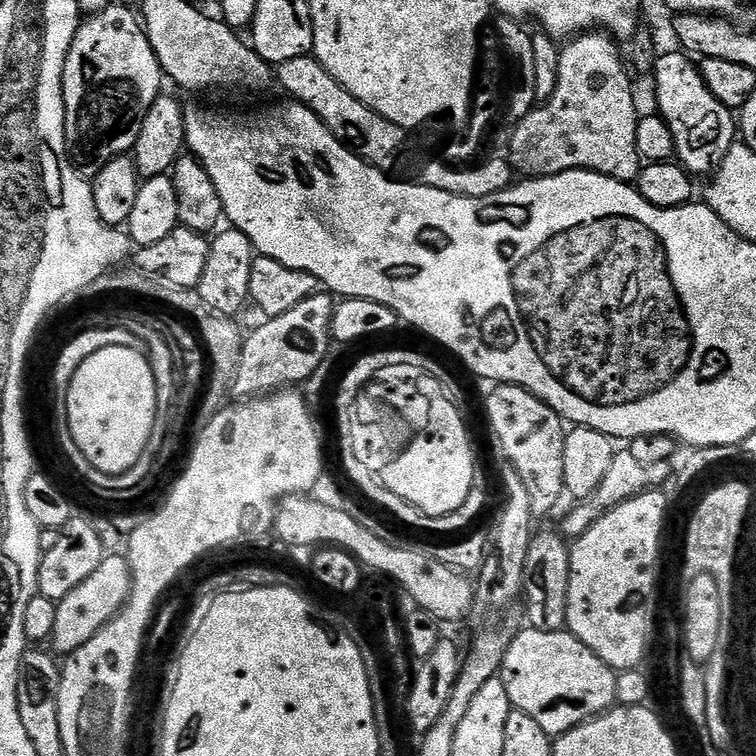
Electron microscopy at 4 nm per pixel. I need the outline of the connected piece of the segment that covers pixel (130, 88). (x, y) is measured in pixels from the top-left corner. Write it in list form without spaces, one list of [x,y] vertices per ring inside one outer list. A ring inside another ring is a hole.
[[[110,2],[102,11],[91,13],[91,15],[81,23],[80,29],[76,32],[74,42],[68,51],[66,66],[64,67],[64,109],[66,110],[64,137],[66,138],[66,150],[68,151],[69,160],[72,162],[72,167],[75,168],[81,176],[85,178],[94,177],[102,170],[102,166],[106,166],[106,162],[131,153],[133,146],[138,142],[138,130],[142,130],[142,118],[146,118],[150,106],[154,106],[154,102],[162,95],[160,80],[162,81],[160,63],[154,54],[154,50],[150,46],[148,35],[144,32],[141,17],[137,15],[137,13],[135,16],[126,5]]]

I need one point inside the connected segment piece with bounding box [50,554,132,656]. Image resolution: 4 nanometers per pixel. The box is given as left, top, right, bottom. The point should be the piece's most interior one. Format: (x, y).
(95, 602)

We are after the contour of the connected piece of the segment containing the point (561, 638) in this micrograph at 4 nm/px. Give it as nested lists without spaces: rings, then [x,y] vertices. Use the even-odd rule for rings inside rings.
[[[531,626],[520,631],[506,650],[498,677],[506,686],[513,709],[530,714],[553,738],[609,711],[617,703],[616,678],[611,666],[571,632],[547,632]]]

